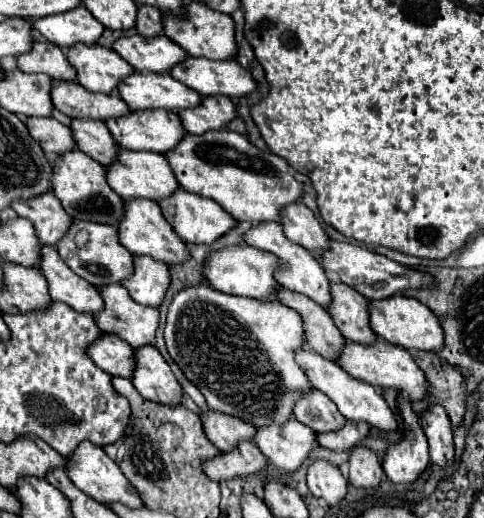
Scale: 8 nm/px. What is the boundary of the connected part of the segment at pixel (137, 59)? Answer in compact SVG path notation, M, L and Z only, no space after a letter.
M126 35L116 39L112 49L140 73L168 73L174 63L180 63L180 59L188 57L174 41L166 39L166 35Z

